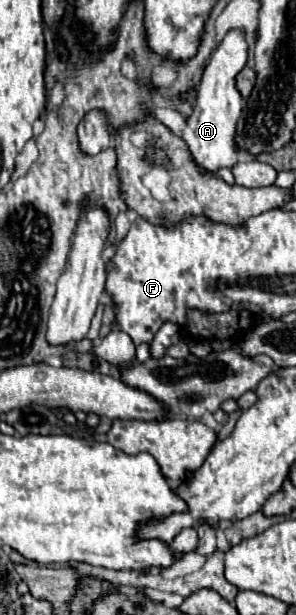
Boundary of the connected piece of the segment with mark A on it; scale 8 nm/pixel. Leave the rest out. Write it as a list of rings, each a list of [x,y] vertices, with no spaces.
[[[230,29],[204,69],[194,111],[188,117],[186,127],[182,131],[182,139],[190,147],[194,161],[206,171],[218,171],[220,167],[234,167],[238,161],[238,151],[234,149],[234,129],[244,109],[244,100],[240,91],[236,89],[236,75],[244,69],[246,63],[248,63],[246,31]]]

